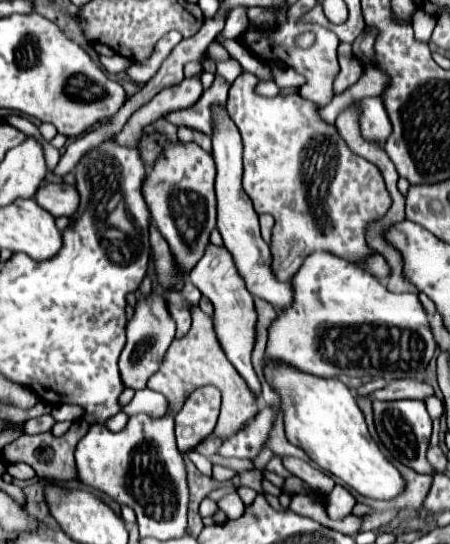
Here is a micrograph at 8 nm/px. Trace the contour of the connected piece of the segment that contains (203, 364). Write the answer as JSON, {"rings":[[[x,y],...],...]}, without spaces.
{"rings":[[[194,307],[190,331],[184,337],[172,341],[160,369],[148,379],[148,389],[162,393],[170,401],[170,405],[176,411],[180,411],[180,407],[184,405],[188,395],[196,387],[202,387],[202,385],[216,385],[222,391],[222,411],[218,417],[218,425],[214,429],[216,435],[230,437],[232,433],[236,433],[240,423],[244,423],[248,417],[256,415],[256,411],[258,411],[256,399],[252,397],[252,393],[248,393],[244,379],[236,373],[236,369],[232,369],[230,361],[226,359],[226,355],[216,339],[216,333],[214,333],[212,317],[206,315],[200,307]]]}

